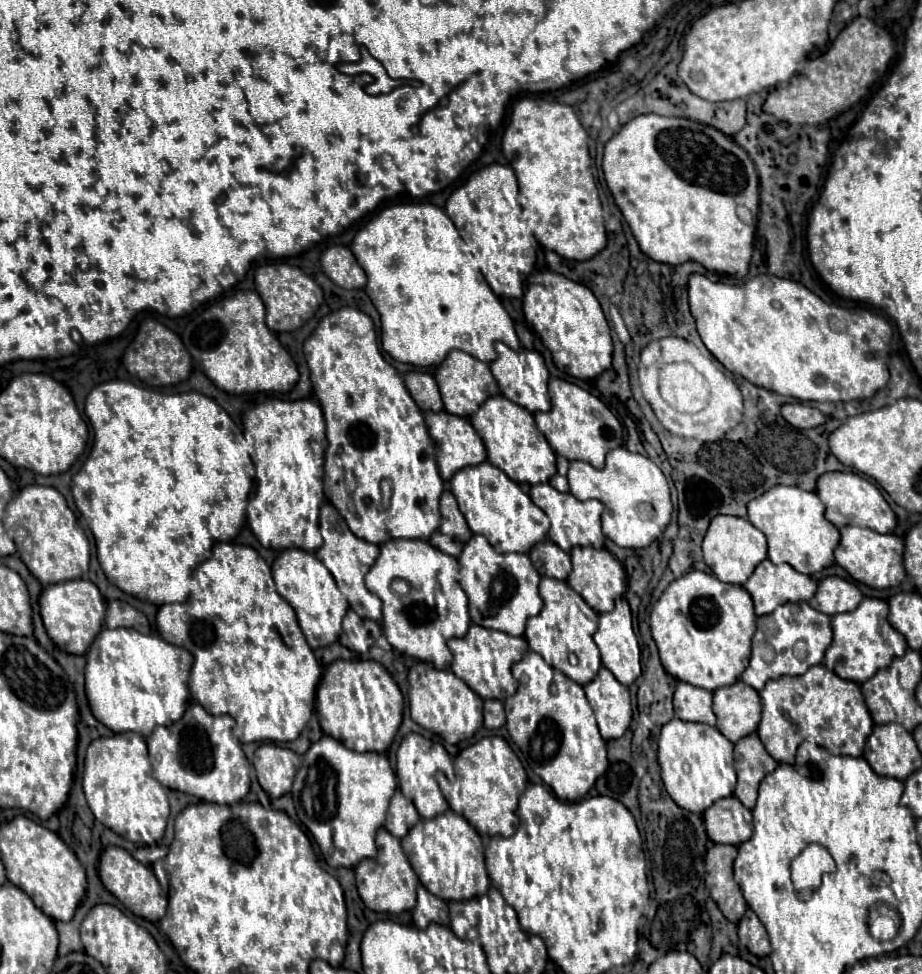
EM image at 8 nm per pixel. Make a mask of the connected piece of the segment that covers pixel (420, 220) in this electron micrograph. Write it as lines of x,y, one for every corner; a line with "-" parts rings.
422,202
388,204
354,236
350,250
368,276
366,294
380,314
382,348
396,362
424,368
440,366
450,350
462,350
482,362
492,362
496,358
496,342
504,342
512,350
520,350
512,318
482,278
480,250
468,244
468,252
464,254
462,246
464,240
446,212

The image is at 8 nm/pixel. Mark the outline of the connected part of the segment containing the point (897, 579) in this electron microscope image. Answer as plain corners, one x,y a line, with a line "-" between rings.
844,526
840,528
840,546
836,548
836,564
842,566
856,582
866,584
870,588
882,590
898,586
906,572
902,566
902,554
904,554
904,540
894,534
878,534
870,528
858,528
858,526

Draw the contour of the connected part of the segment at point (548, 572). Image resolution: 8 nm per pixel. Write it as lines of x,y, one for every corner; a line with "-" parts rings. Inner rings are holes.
550,540
536,544
528,556
530,556
530,560
532,560
532,564
540,576
566,580
566,576
572,570
570,556

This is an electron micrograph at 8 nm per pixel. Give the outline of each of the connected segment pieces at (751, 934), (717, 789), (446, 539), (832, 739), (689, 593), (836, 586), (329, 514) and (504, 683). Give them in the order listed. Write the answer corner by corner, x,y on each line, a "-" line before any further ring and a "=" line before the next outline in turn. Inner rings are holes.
746,910
744,918
740,920
738,936
740,936
740,944
746,946
756,956
768,956
772,952
766,928
752,910
=
672,718
664,724
658,740
658,764
670,798
694,814
702,814
702,810
712,806
718,798
732,796
736,786
732,742
724,738
718,728
708,724
684,722
680,718
=
448,490
440,498
440,512
442,512
442,524
432,534
430,544
434,548
442,550
444,554
458,556
462,552
462,548
466,546
466,542
472,538
472,532
470,532
464,516
458,510
456,498
=
822,664
808,668
808,672
802,676
782,676
778,680
766,682
766,686
760,690
760,698
762,698
762,722
758,726
758,736
760,736
762,744
766,746
766,752
776,762
790,762
790,766
794,764
796,748
804,740
830,750
834,756
858,758
858,756
862,756
866,738
870,736
870,730
874,728
874,722
870,718
870,712
866,710
860,686
856,682
838,678
834,672
826,670
826,666
822,666
=
692,570
674,580
654,604
650,630
662,666
672,678
714,692
734,684
746,670
756,614
752,598
742,586
724,584
712,574
=
830,576
818,584
818,592
808,604
814,606
814,610
822,610
824,614
834,616
846,610
854,610
860,600
862,592
856,584
842,580
838,576
=
324,502
322,508
320,508
320,532
322,532
322,538
324,538
324,546
316,552
316,556
330,570
330,574
334,576
340,592
346,594
346,598
350,602
350,608
356,614
362,614
362,618
380,620
382,618
382,602
364,586
364,576
378,558
378,546
356,538
350,532
350,528
346,526
344,518
338,514
338,510
330,502
=
472,624
464,638
448,640
448,648
454,656
450,670
454,670
454,674
458,674
458,678
462,678
470,686
470,690
474,690
480,698
504,702
508,696
516,692
518,682
514,680
510,668
514,662
522,658
522,654
528,648
524,638
516,638
496,630
486,630

